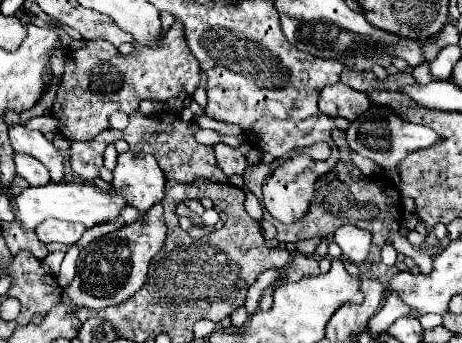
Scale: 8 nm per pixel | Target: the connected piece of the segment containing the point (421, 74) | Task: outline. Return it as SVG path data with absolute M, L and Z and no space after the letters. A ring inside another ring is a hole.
M425 62L418 67L414 68L412 71L414 78L421 84L427 84L431 81L436 81L436 79L430 73L429 63Z

